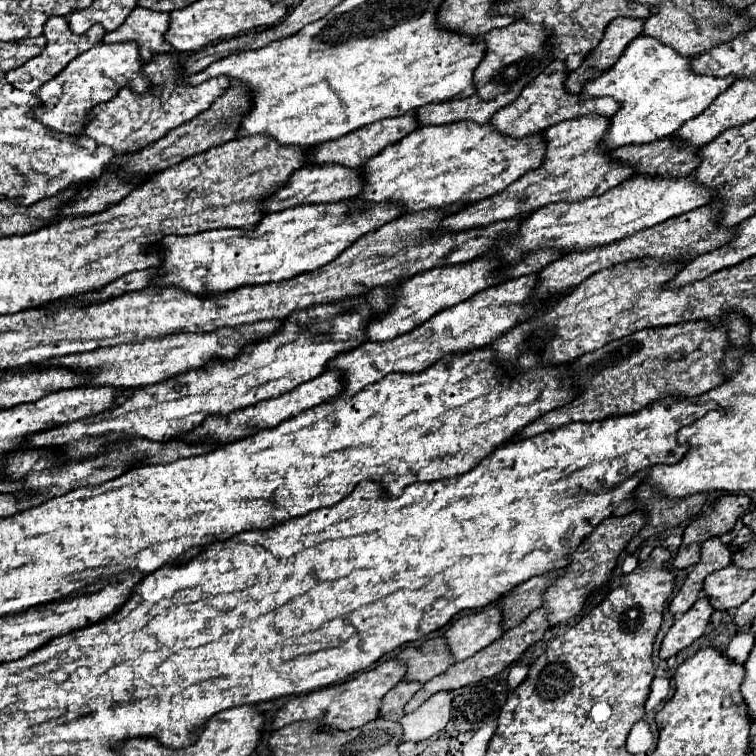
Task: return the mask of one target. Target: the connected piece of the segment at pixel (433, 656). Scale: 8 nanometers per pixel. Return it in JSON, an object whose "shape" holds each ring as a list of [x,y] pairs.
{"shape":[[[444,637],[426,639],[420,647],[406,647],[396,655],[396,661],[406,663],[406,681],[426,683],[432,677],[444,673],[454,661],[446,649]]]}

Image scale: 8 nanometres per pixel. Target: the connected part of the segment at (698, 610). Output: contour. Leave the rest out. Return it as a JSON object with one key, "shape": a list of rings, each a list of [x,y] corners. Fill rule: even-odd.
{"shape":[[[700,597],[682,617],[678,617],[674,621],[674,625],[670,627],[670,631],[666,633],[662,647],[660,647],[660,657],[668,659],[672,655],[676,655],[678,651],[682,651],[684,647],[692,645],[706,629],[710,615],[712,615],[712,605],[708,597]]]}

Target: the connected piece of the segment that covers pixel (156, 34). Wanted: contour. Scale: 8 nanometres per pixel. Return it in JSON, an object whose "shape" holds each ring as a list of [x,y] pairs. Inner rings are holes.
{"shape":[[[136,7],[130,13],[130,17],[118,29],[106,33],[102,41],[104,43],[136,41],[142,61],[148,63],[154,55],[170,51],[170,45],[164,43],[166,29],[168,29],[168,13]]]}

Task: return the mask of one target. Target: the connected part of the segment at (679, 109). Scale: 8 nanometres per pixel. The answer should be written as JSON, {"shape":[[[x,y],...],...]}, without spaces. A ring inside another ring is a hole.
{"shape":[[[640,35],[630,41],[622,57],[606,69],[606,73],[598,73],[598,77],[586,81],[580,91],[580,99],[612,97],[620,103],[618,113],[610,117],[606,135],[598,145],[602,151],[612,151],[624,145],[646,145],[670,137],[688,119],[698,117],[732,83],[734,77],[718,79],[694,75],[690,71],[690,59],[678,55],[672,47],[662,45],[654,37]]]}

